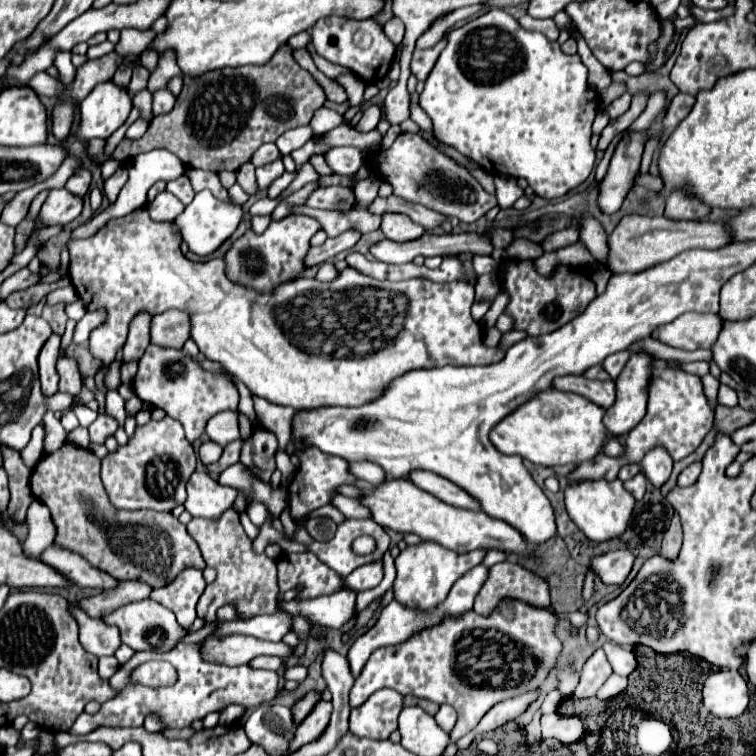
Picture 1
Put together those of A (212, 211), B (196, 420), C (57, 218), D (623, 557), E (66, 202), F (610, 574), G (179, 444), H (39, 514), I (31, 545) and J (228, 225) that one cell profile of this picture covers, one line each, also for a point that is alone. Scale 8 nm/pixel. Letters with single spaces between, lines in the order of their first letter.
A J
B
C E
D F
G
H I

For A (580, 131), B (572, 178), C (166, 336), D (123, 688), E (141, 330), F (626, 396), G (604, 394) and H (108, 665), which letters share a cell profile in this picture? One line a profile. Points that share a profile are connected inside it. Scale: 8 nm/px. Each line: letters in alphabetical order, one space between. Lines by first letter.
A B
C
D
E
F
G
H

